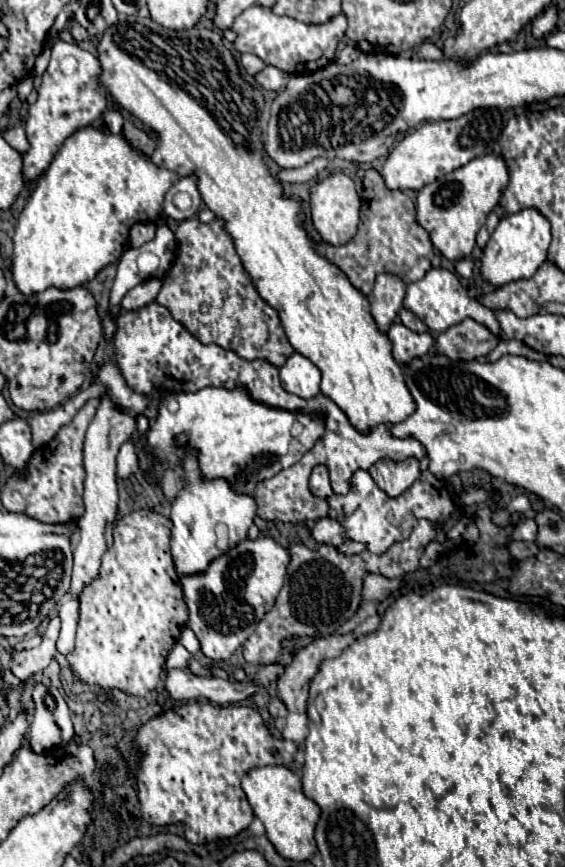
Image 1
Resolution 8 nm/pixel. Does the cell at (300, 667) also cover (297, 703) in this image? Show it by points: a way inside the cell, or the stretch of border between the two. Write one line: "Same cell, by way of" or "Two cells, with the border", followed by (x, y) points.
Same cell, by way of (299, 694)

